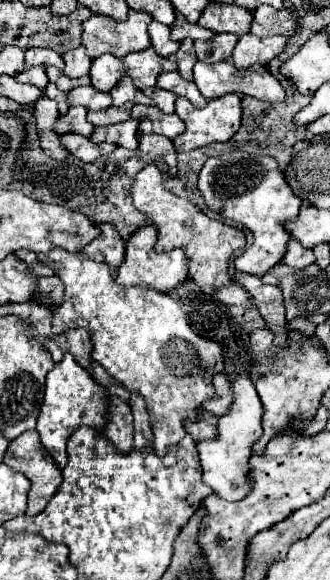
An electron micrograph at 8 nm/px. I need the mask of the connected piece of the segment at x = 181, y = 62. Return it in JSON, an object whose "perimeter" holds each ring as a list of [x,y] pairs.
{"perimeter":[[[183,39],[179,51],[173,55],[173,59],[177,61],[177,69],[185,79],[193,79],[193,65],[197,63],[197,55],[193,53],[193,39]]]}

